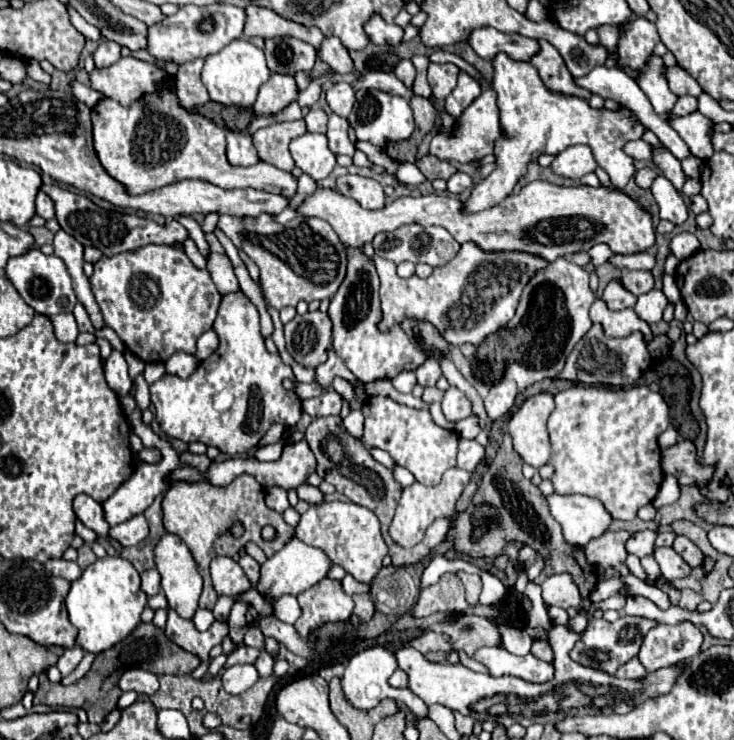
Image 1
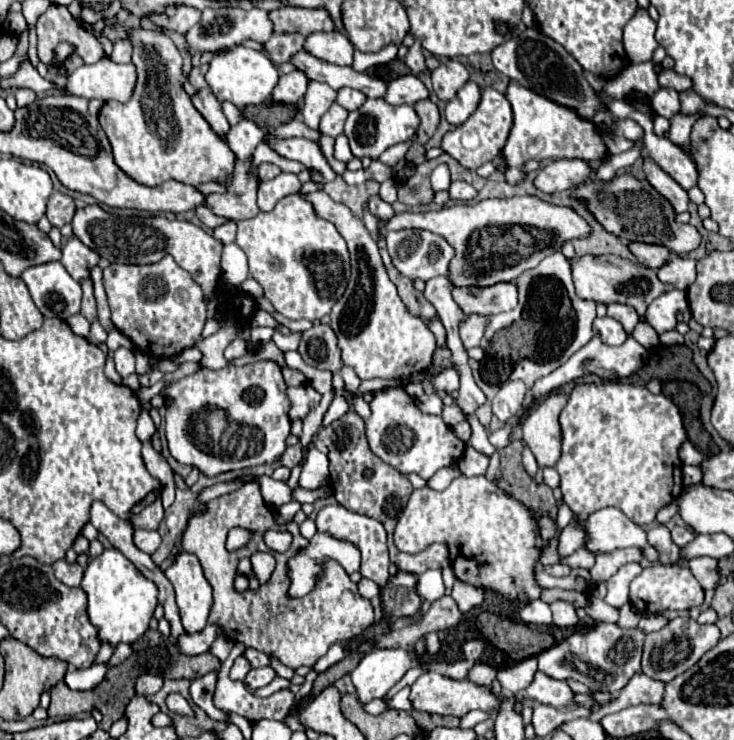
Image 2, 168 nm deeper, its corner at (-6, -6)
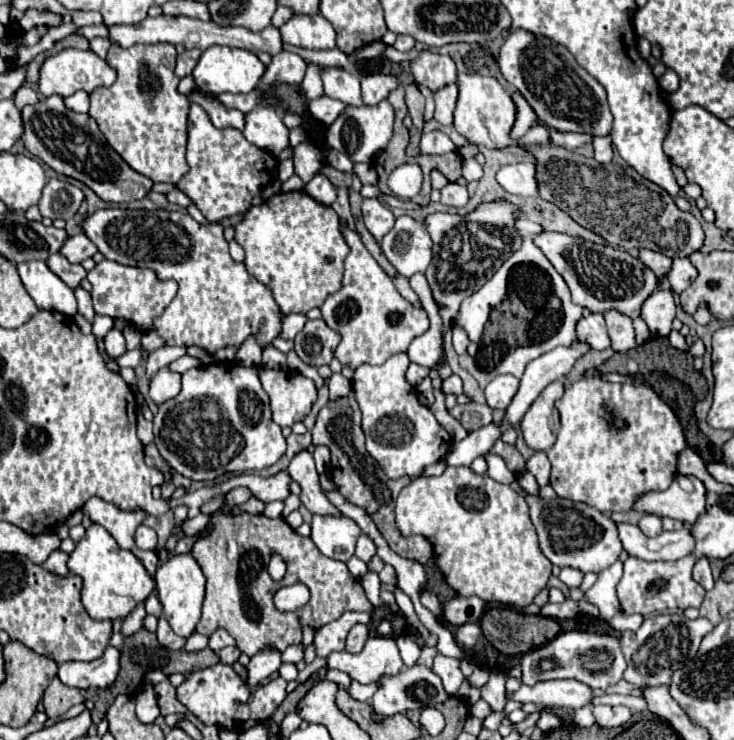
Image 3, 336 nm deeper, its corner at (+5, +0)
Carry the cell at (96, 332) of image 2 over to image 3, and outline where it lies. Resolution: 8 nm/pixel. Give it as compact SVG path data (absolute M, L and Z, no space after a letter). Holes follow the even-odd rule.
M76 288L76 300L78 300L78 314L82 314L88 322L92 322L94 316L96 316L96 312L92 308L90 294L86 290L82 290L82 288Z

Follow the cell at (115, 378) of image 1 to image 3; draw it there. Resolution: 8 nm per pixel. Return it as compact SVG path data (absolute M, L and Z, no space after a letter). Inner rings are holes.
M112 328L104 336L104 344L106 344L108 356L112 356L112 358L120 358L126 352L126 348L124 348L124 336L122 336L122 332L118 328Z

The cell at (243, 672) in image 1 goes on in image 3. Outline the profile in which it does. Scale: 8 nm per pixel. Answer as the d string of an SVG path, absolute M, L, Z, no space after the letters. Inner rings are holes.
M268 650L268 652L262 652L258 656L252 656L250 664L246 666L246 670L248 670L248 680L246 680L248 686L256 688L262 680L266 680L274 672L278 672L280 664L282 662L280 662L280 652L278 650Z

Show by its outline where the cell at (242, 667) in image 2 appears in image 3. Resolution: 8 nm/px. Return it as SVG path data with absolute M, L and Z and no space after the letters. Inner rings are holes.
M228 646L228 648L222 648L218 656L220 656L220 662L222 662L222 664L230 664L230 666L232 666L232 664L238 660L240 650L238 650L236 646Z

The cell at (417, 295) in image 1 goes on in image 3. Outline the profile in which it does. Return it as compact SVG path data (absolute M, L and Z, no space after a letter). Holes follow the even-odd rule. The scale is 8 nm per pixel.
M454 324L452 326L452 344L454 344L454 350L458 354L464 354L466 352L466 346L470 344L468 334L464 332L464 328L460 328L460 324Z

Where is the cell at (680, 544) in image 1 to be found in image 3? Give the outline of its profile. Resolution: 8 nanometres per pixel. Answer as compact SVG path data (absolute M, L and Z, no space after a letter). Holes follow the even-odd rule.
M702 556L696 564L694 564L694 572L692 572L692 578L698 582L701 586L704 586L706 590L712 590L714 588L714 578L712 578L712 570L710 570L710 562L706 556Z

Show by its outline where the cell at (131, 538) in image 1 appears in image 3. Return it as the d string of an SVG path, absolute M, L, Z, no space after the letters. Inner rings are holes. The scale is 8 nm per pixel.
M140 524L140 528L134 534L136 546L142 550L154 550L156 548L156 532L144 524Z

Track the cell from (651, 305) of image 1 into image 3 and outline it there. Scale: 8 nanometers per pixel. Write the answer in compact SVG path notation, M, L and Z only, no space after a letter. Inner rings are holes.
M656 290L642 304L642 320L648 324L654 336L668 336L672 320L676 318L676 302L670 290Z

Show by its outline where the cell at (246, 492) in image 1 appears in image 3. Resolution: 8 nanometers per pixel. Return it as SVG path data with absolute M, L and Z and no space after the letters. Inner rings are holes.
M244 486L230 490L224 496L222 508L210 514L206 528L192 544L192 556L206 576L206 598L202 618L196 626L198 634L210 636L216 628L224 628L236 640L240 652L252 658L256 652L266 652L268 648L284 652L288 646L300 644L304 626L318 630L320 626L340 618L346 610L372 612L372 604L366 598L360 580L348 572L346 564L324 556L310 538L296 534L286 520L270 520L264 514L226 512L226 506L244 504L248 498L252 498L252 494ZM272 552L278 552L288 566L286 576L280 582L272 582L266 572ZM296 582L308 586L308 604L294 612L278 612L272 602L276 590Z

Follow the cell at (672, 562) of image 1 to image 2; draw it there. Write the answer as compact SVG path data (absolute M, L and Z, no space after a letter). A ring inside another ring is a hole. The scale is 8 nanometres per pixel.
M657 524L647 532L647 538L651 542L651 546L655 546L655 550L659 550L659 554L663 554L663 564L675 564L671 562L671 558L675 558L675 554L679 554L679 546L675 542L671 542L671 532L667 526Z

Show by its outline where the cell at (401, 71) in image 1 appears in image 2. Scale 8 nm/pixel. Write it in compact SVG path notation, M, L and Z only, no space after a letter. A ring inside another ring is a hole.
M407 74L397 80L387 82L387 92L385 92L383 100L393 106L397 106L397 104L411 104L413 106L415 102L419 102L427 96L429 96L429 92L427 92L425 84L415 74Z

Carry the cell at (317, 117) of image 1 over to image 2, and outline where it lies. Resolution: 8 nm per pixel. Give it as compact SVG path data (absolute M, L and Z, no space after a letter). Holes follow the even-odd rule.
M335 102L335 104L325 112L325 116L321 118L321 128L319 128L319 132L337 138L337 136L343 132L343 124L345 124L345 120L347 120L347 114L349 114L349 112Z

